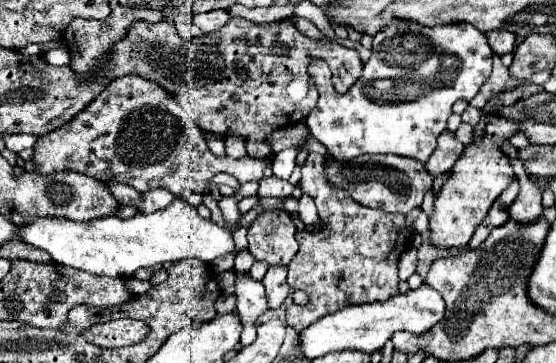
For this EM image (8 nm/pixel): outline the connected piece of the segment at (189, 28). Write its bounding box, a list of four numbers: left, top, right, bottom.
[175,22,205,40]

